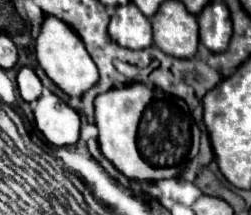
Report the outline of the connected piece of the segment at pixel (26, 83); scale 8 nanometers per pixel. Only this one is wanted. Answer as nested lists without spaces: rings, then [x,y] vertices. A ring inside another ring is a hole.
[[[21,67],[17,73],[17,89],[21,99],[31,103],[33,99],[37,99],[37,95],[41,95],[43,85],[31,67]]]

